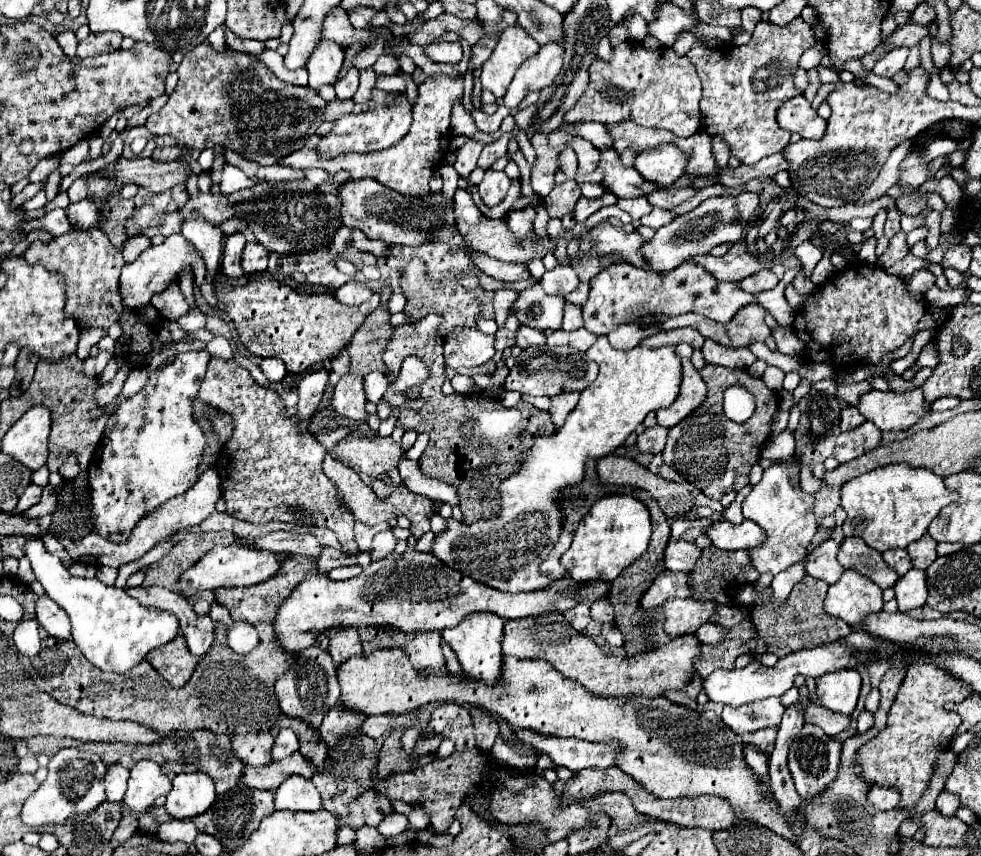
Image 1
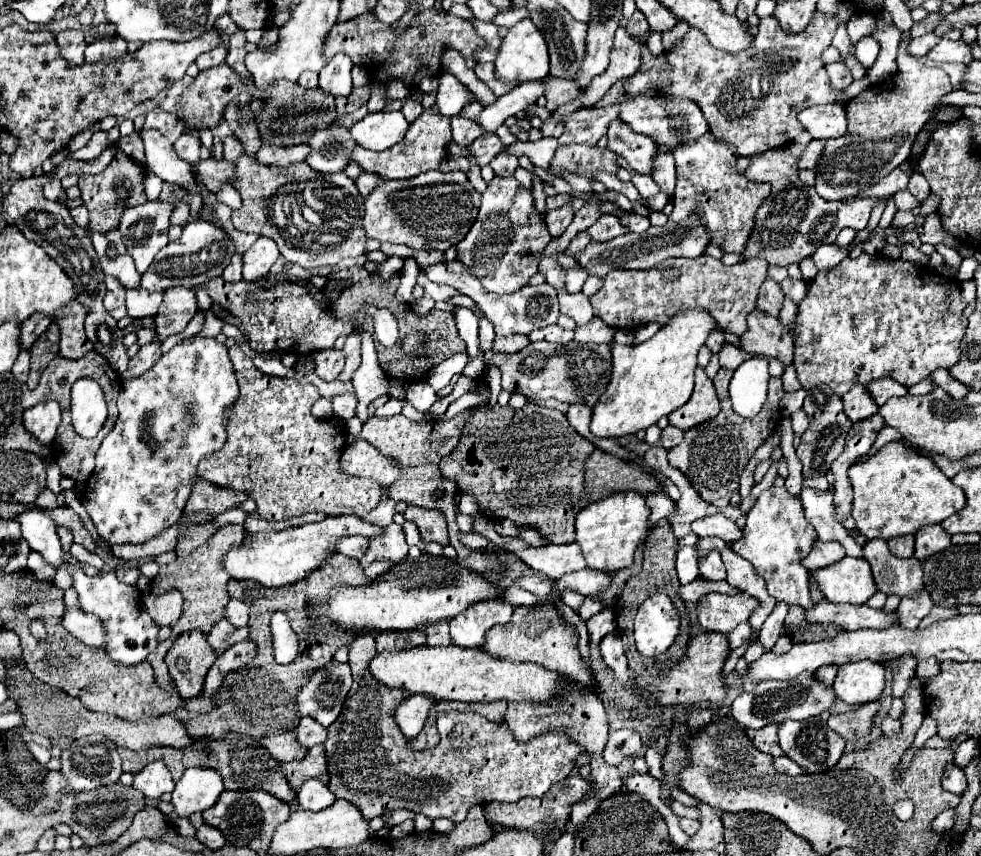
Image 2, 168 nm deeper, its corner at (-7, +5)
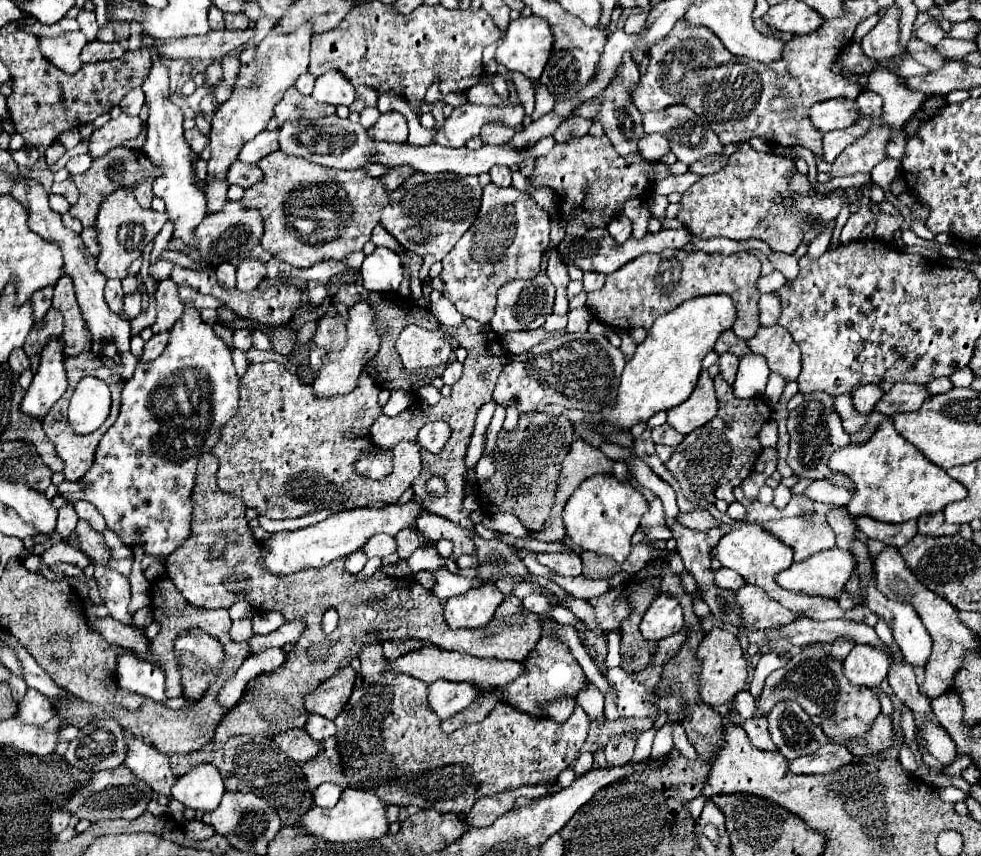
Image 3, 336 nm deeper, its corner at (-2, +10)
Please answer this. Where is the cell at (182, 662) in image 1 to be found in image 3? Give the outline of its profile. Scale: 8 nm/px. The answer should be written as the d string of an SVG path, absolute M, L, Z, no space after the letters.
M187 629L175 639L175 657L181 671L183 695L199 701L215 681L223 661L223 647L201 629Z

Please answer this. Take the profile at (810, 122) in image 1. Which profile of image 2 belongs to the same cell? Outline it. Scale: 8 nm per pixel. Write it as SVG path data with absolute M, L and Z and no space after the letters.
M824 104L824 106L806 108L798 114L798 120L806 126L812 138L818 140L840 138L848 126L846 110L842 104Z

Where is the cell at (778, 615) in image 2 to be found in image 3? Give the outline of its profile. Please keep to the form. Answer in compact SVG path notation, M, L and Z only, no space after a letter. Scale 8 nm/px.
M763 651L761 657L759 657L759 661L757 661L757 665L755 665L755 669L753 669L753 681L749 685L751 695L759 697L761 689L763 689L763 683L769 677L769 673L781 669L785 663L787 663L787 659L777 657L773 651Z

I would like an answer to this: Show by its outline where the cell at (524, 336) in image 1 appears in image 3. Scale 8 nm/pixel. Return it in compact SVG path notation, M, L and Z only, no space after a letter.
M549 315L547 321L545 321L545 325L543 325L543 329L553 333L553 331L565 329L565 325L567 325L567 315Z

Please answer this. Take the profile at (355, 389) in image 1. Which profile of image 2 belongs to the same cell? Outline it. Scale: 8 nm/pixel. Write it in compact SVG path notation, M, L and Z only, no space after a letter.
M346 392L346 394L340 394L340 396L334 396L332 398L332 406L334 406L334 414L342 420L350 420L354 416L354 410L356 410L356 396Z

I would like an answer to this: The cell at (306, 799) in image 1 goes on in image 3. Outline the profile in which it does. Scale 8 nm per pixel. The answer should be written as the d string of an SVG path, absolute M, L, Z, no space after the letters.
M321 783L315 791L313 791L313 805L317 807L333 807L339 797L341 797L343 789L335 783Z

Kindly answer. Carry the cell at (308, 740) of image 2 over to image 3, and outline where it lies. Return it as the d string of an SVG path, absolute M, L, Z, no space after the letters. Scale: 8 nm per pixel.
M309 715L309 717L307 717L307 723L305 723L305 731L309 733L311 739L323 741L323 739L327 739L327 737L333 737L335 725L333 725L329 719L321 717L321 715Z

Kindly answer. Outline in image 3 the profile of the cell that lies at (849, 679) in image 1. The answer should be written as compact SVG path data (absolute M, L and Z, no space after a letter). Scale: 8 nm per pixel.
M855 645L851 653L843 659L843 675L851 685L859 687L879 687L887 677L889 657L881 649L871 649L869 645Z

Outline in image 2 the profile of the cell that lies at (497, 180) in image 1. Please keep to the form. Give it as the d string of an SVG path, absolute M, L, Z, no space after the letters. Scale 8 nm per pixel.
M496 176L482 194L482 206L472 230L456 246L456 260L472 270L486 292L512 294L528 286L530 278L538 272L540 254L549 242L544 214L536 210L532 194L518 186L514 178Z

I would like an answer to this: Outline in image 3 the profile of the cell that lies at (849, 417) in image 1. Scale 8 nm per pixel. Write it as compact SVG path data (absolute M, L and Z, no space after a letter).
M861 385L859 389L855 389L851 393L853 407L859 413L871 413L873 411L873 405L881 399L881 393L883 393L883 389L879 385Z

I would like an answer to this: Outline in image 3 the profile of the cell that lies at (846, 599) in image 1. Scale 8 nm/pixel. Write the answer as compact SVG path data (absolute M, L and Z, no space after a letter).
M833 547L827 551L819 551L799 563L793 563L789 569L785 569L777 575L777 583L789 591L803 591L809 595L823 595L829 599L837 599L843 593L851 575L855 573L855 567L857 567L855 559L849 551Z

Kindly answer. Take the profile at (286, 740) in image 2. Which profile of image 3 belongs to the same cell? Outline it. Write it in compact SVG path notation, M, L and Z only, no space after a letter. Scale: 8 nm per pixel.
M291 729L291 731L279 733L273 737L273 741L283 753L287 753L297 763L305 763L305 761L313 759L321 749L321 743L313 741L305 733L305 729Z

